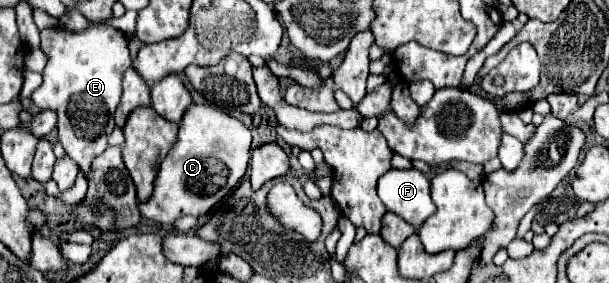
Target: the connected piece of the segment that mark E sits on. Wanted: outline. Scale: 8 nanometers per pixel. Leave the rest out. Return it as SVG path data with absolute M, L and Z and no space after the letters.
M92 25L84 33L72 33L64 27L50 27L40 31L42 43L40 49L46 53L48 63L42 71L42 85L32 93L34 105L38 105L42 111L52 109L58 115L56 129L60 131L60 141L64 145L64 151L70 153L70 157L88 173L90 163L96 155L100 155L108 147L108 135L114 129L114 111L120 101L122 93L122 73L132 65L130 51L126 37L120 29L116 27L102 27L102 25Z

